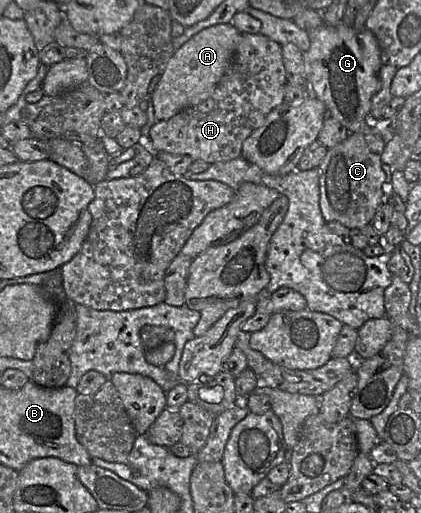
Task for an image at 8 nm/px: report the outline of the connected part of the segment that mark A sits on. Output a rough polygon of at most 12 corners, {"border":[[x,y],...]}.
{"border":[[217,24],[169,59],[152,93],[168,120],[208,99],[241,33]]}

